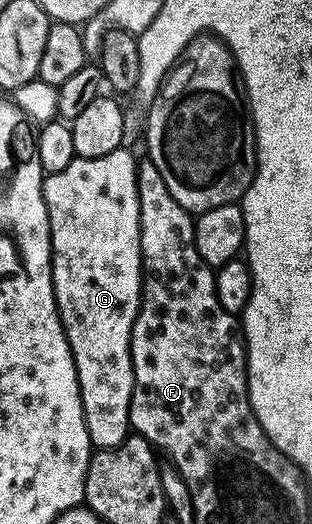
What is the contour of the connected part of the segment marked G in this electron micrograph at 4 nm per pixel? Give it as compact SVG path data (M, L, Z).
M126 146L105 153L105 157L75 158L65 169L47 175L43 181L43 200L47 206L47 220L51 230L51 280L55 286L55 306L59 309L59 320L63 322L63 332L69 341L71 356L75 362L75 372L79 378L79 392L83 402L83 416L92 448L116 447L127 438L131 422L131 394L135 388L135 370L131 364L131 330L139 312L141 284L143 282L143 254L139 252L139 198L137 197L137 159L127 152Z

